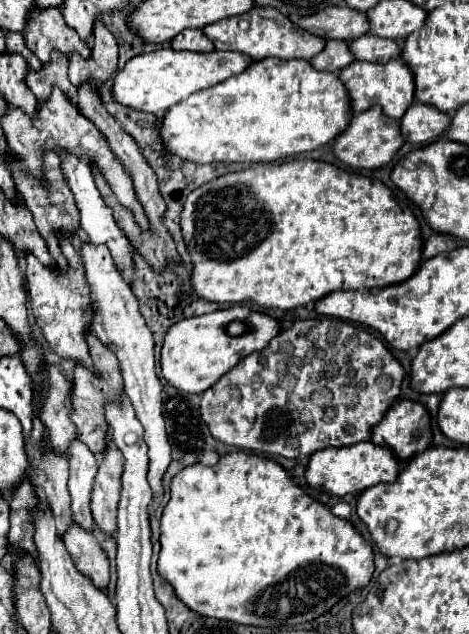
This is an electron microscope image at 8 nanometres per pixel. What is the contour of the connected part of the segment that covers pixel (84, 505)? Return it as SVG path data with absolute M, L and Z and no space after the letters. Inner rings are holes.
M76 439L74 445L70 445L68 461L70 461L68 491L72 497L72 517L84 531L92 533L94 519L90 513L90 485L98 469L98 459L82 441Z

